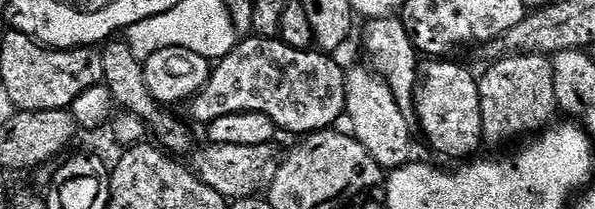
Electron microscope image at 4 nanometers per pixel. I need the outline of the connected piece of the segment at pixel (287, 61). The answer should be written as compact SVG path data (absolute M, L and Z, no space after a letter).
M245 37L236 47L227 53L210 70L207 85L201 87L201 92L191 100L193 119L202 125L215 122L224 115L242 115L243 113L261 113L271 120L282 132L290 131L296 137L312 135L314 131L322 130L321 123L321 67L329 63L330 56L318 53L316 50L296 51L293 47L282 43L280 38L259 39Z

